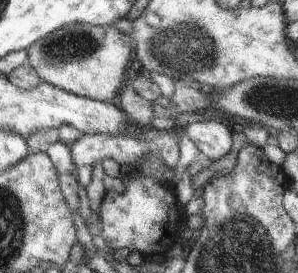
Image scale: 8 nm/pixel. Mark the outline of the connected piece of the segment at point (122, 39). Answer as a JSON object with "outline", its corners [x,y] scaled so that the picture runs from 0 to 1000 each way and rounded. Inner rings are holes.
{"outline":[[[282,84],[218,88],[154,132],[121,143],[104,165],[81,176],[87,223],[128,275],[134,297],[185,315],[225,341],[255,352],[356,374],[409,330],[406,278],[426,227],[446,216],[446,158],[416,117],[399,117],[386,95],[315,95]]]}

